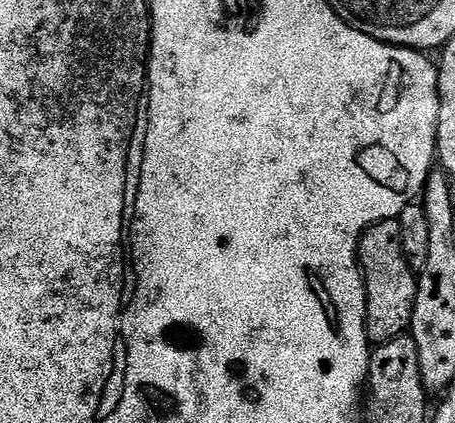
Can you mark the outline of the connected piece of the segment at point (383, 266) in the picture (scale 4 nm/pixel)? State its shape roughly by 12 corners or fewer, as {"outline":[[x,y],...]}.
{"outline":[[398,221],[359,240],[367,289],[367,336],[382,344],[408,333],[416,271]]}

